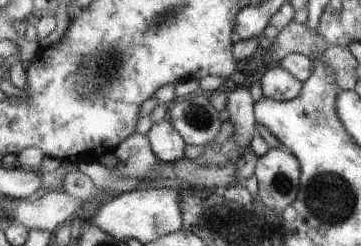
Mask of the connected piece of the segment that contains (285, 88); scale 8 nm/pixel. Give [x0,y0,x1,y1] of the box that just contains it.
[260,64,304,102]

